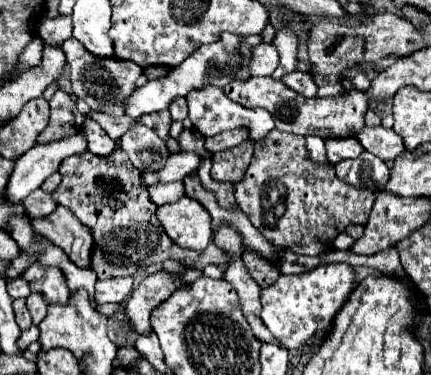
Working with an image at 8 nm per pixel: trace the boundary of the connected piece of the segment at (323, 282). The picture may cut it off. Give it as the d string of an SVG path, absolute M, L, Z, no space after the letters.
M331 263L331 265L321 265L313 271L305 271L301 275L279 275L279 279L275 281L275 285L267 287L261 291L261 319L267 325L267 329L283 343L285 349L301 349L309 343L313 343L317 339L317 333L321 333L331 319L335 317L335 313L343 307L343 303L347 301L351 287L353 287L353 269L347 263Z

